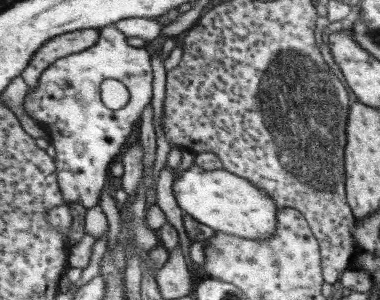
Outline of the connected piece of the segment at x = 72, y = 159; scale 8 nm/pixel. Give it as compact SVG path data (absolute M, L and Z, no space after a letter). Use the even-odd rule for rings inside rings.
M114 25L103 27L101 40L95 46L58 59L41 74L36 90L29 90L26 96L26 111L44 126L55 147L58 180L69 204L80 202L88 209L100 204L108 166L112 166L138 118L152 102L150 51L144 46L128 46L126 38ZM108 78L124 82L130 90L131 100L121 110L110 110L103 104L101 84Z

